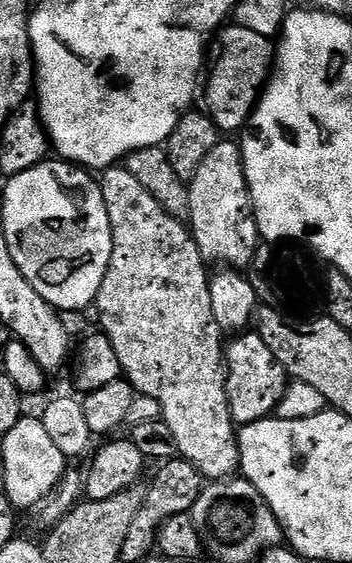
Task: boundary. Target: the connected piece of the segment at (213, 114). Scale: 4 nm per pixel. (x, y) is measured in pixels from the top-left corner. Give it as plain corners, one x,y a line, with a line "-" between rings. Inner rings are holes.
236,23
226,24
220,30
215,41
215,53
216,49
217,58
214,61
212,58
203,85
203,109
222,134
233,135
244,129
257,105
261,90
275,65
275,49
270,38
258,35
256,31
247,31
247,27
239,27

